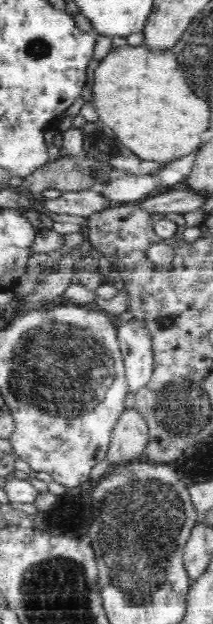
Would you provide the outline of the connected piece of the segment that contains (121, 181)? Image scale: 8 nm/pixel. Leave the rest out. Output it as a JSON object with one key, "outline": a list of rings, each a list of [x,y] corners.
{"outline":[[[122,174],[106,185],[102,195],[116,205],[136,203],[147,199],[159,187],[161,184],[157,182],[157,176]]]}

